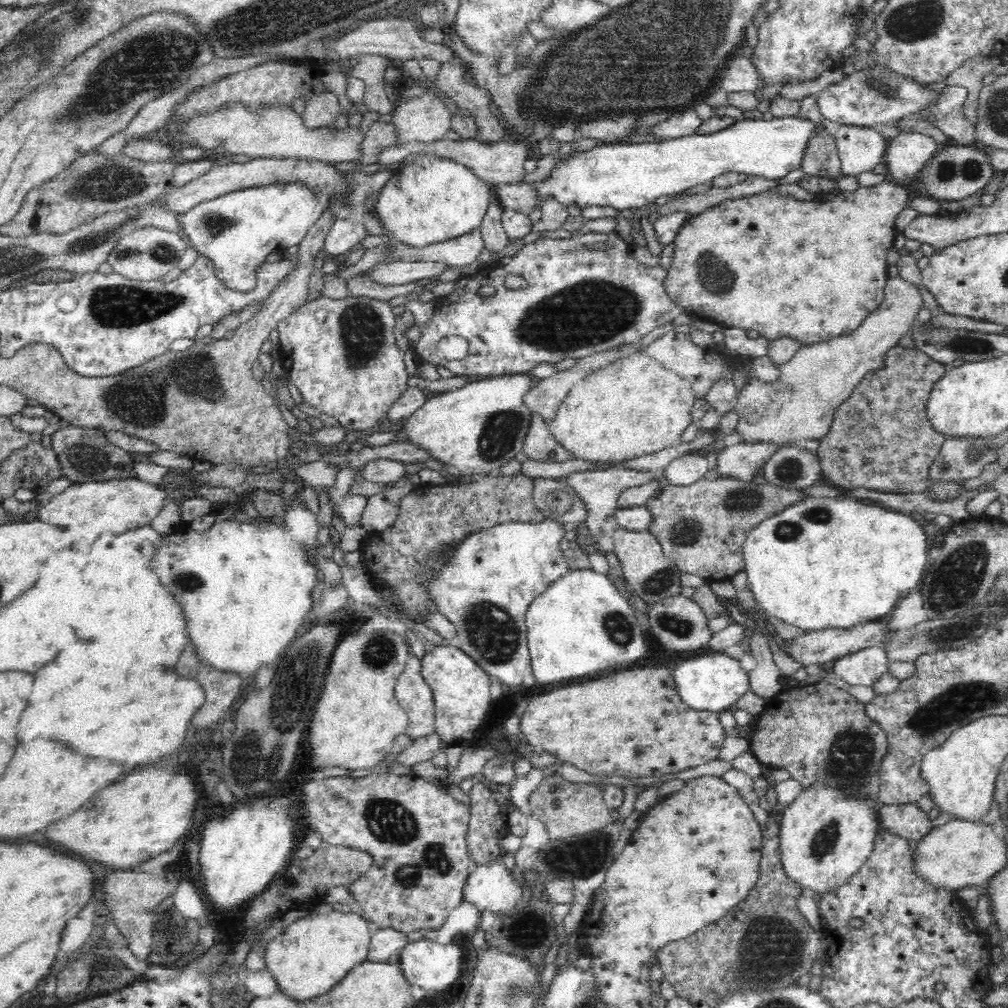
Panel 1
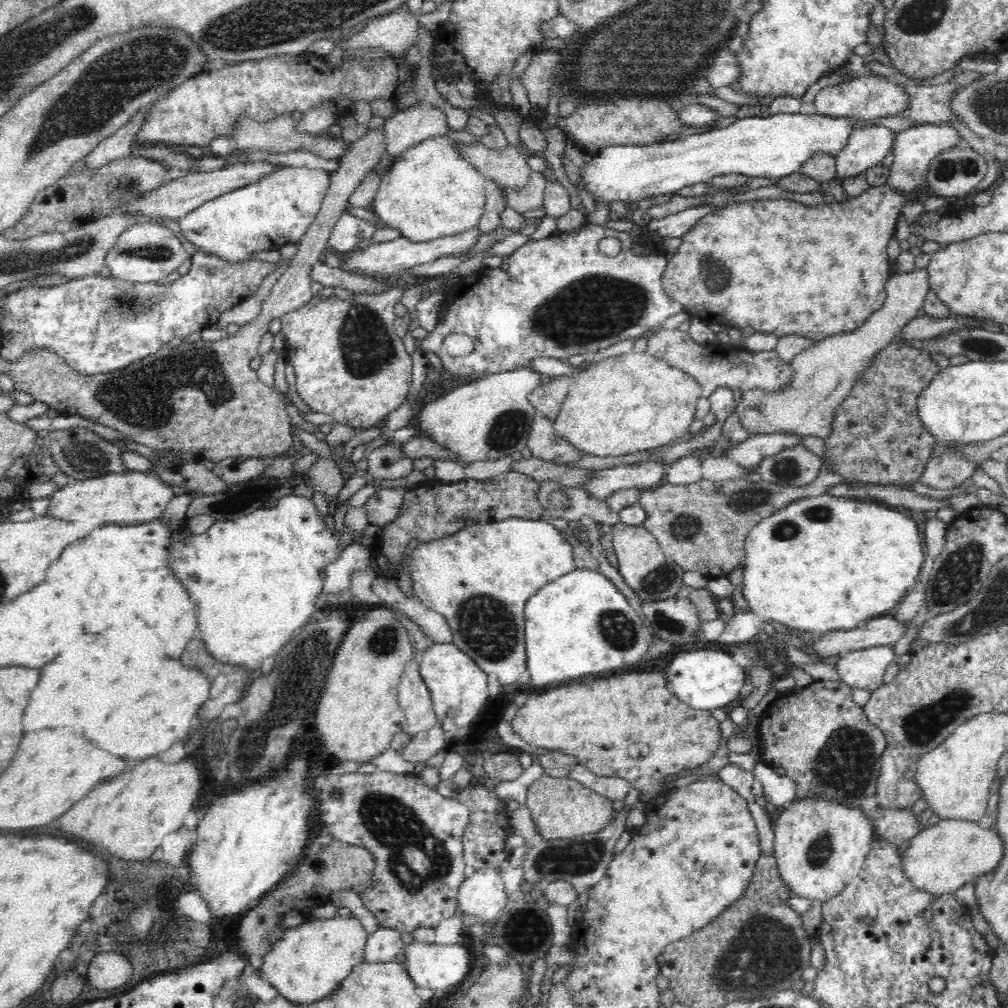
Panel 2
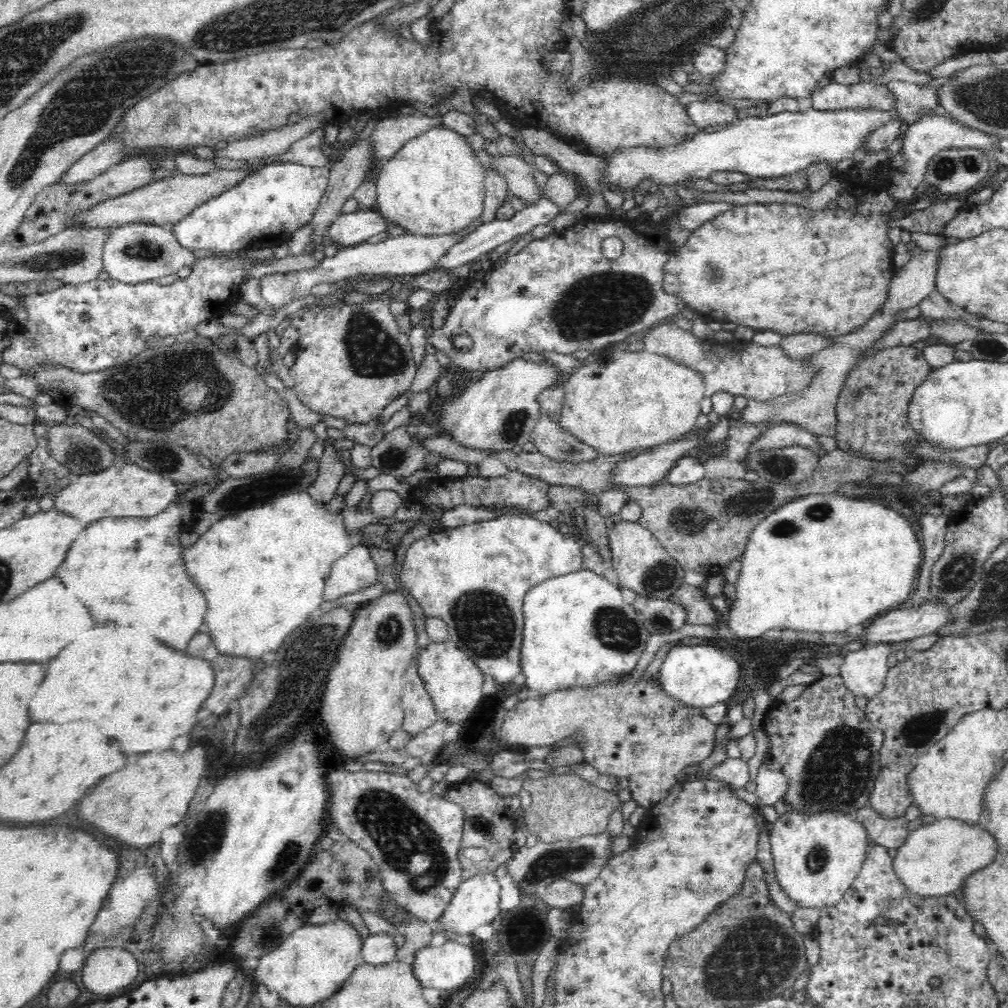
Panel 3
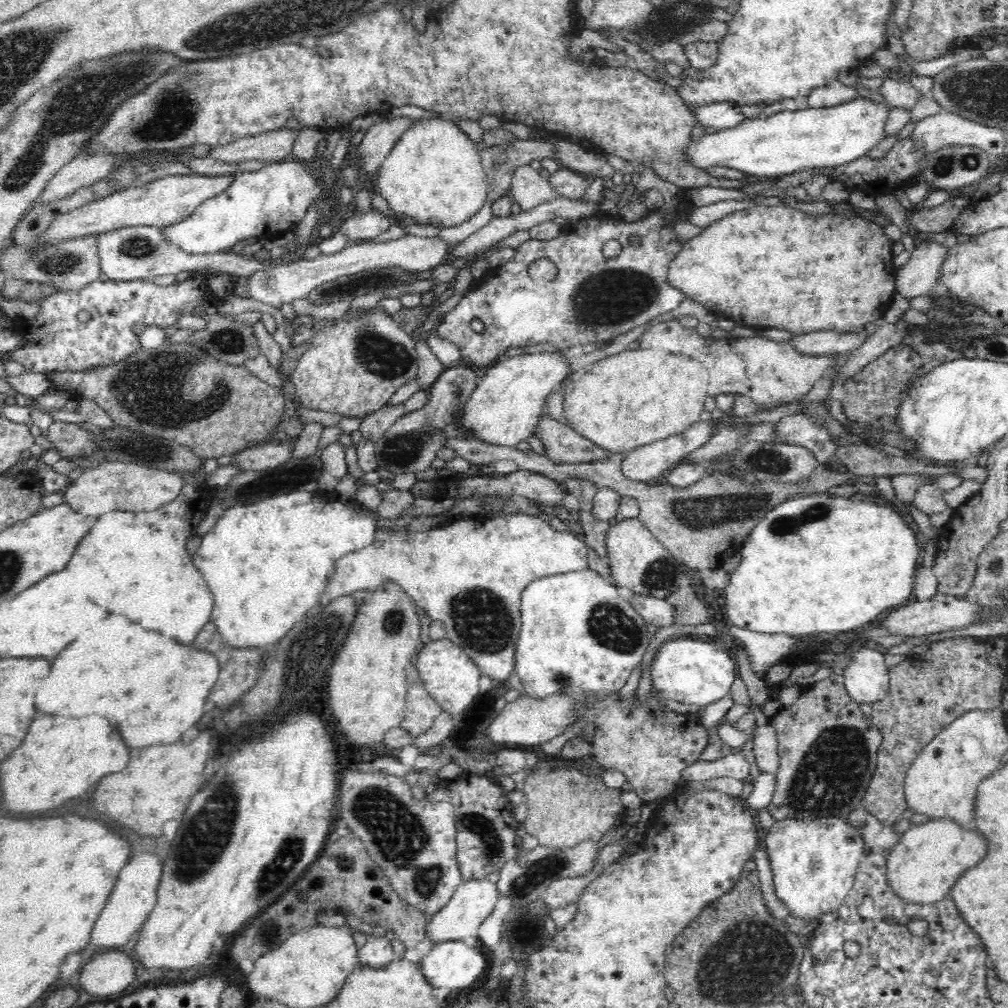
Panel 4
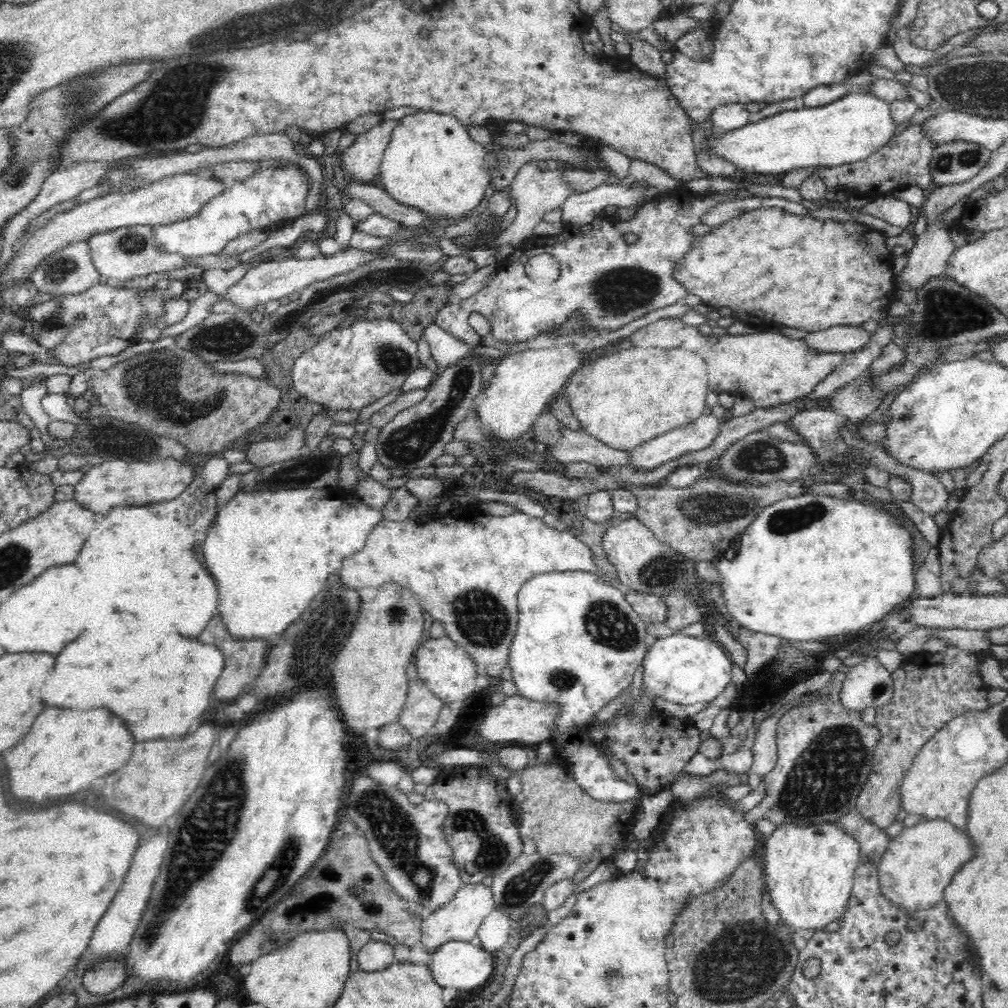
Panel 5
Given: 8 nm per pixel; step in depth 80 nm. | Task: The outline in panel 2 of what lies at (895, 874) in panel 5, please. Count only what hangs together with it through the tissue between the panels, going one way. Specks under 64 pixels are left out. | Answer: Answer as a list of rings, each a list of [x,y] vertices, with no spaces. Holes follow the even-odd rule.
[[[940,819],[935,825],[925,826],[916,836],[909,840],[904,853],[904,873],[920,890],[930,891],[932,894],[948,894],[958,890],[966,882],[976,882],[980,876],[996,869],[1003,860],[1003,840],[990,829],[982,829],[976,821],[964,819]]]

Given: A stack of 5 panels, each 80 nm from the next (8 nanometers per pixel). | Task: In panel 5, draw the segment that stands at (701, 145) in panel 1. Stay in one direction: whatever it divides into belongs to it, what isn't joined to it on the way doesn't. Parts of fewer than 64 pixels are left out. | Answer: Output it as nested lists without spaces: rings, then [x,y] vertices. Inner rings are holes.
[[[852,91],[826,106],[788,110],[726,131],[712,144],[712,150],[747,172],[778,174],[792,168],[834,167],[865,160],[891,142],[896,127],[890,103],[872,93]]]

